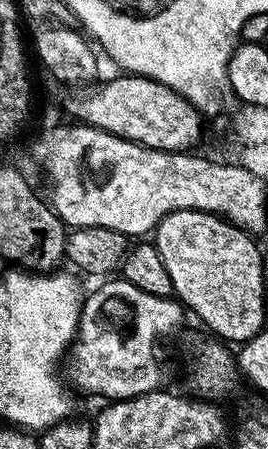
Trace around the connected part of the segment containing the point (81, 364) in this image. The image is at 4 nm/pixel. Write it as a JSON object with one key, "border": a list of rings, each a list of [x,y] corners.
{"border":[[[121,277],[99,283],[102,284],[91,295],[89,292],[85,296],[78,331],[64,359],[69,386],[86,395],[103,395],[106,401],[131,399],[159,390],[166,379],[166,339],[182,327],[183,304],[174,297],[152,297],[152,293],[136,289],[136,285]]]}

